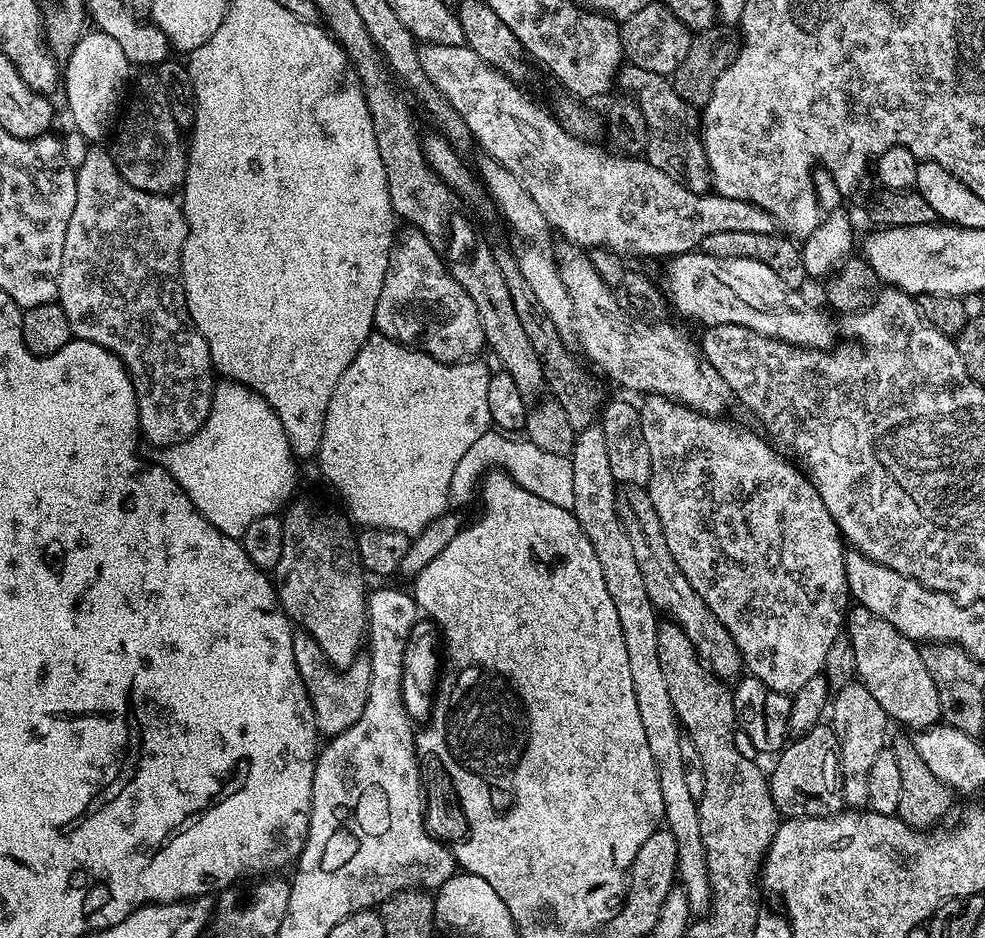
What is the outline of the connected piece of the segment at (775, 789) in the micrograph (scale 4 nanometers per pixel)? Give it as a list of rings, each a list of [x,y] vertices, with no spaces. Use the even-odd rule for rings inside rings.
[[[821,722],[815,728],[797,735],[791,742],[785,743],[782,751],[775,757],[776,765],[770,772],[768,793],[777,809],[793,808],[793,813],[805,811],[804,796],[825,804],[825,809],[832,810],[838,804],[838,769],[840,757],[836,746],[836,733],[827,723]]]

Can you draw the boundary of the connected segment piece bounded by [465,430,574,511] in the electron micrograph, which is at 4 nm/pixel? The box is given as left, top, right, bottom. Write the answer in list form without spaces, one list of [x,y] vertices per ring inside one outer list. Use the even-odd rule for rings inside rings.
[[[489,430],[466,450],[468,477],[474,484],[479,483],[487,471],[495,466],[510,475],[524,490],[529,490],[538,498],[562,506],[571,511],[574,504],[573,472],[569,457],[547,453],[527,438],[515,438],[498,430]]]

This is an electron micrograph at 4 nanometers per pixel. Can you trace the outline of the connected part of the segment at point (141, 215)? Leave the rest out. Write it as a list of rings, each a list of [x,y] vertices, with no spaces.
[[[92,146],[84,156],[84,161],[78,164],[76,173],[76,197],[80,199],[80,204],[74,202],[74,214],[70,214],[70,222],[66,230],[66,246],[62,250],[62,270],[60,271],[60,290],[58,302],[66,314],[66,318],[72,327],[72,334],[75,339],[89,340],[98,346],[108,349],[115,356],[120,357],[125,368],[134,377],[138,385],[136,390],[136,404],[140,407],[140,431],[143,439],[148,439],[150,443],[157,444],[160,450],[171,448],[174,444],[180,444],[183,440],[188,440],[197,431],[203,428],[208,411],[212,409],[212,394],[214,391],[214,369],[210,350],[202,338],[202,334],[192,325],[192,319],[188,313],[188,305],[184,302],[184,288],[176,288],[176,282],[181,279],[176,273],[176,252],[182,254],[184,239],[188,233],[188,224],[184,216],[176,216],[176,210],[180,204],[172,208],[177,202],[164,194],[155,192],[143,192],[130,182],[122,178],[122,174],[116,168],[116,163],[112,161],[111,151],[100,149],[100,146]]]

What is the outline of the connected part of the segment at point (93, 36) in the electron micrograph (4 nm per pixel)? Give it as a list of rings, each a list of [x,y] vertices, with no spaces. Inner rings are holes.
[[[97,30],[85,31],[80,41],[74,46],[70,58],[62,68],[62,92],[68,95],[68,112],[72,115],[72,124],[85,136],[88,142],[100,142],[113,131],[114,119],[112,108],[116,108],[116,99],[126,95],[124,83],[128,80],[130,65],[122,49],[108,34]]]

